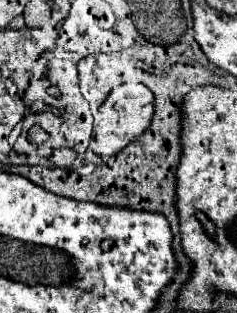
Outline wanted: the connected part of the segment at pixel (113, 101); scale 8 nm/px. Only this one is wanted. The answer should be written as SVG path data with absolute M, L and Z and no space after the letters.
M126 82L118 88L114 88L104 104L94 112L94 138L90 142L90 148L98 156L114 156L124 146L134 142L146 128L150 128L150 120L154 116L154 94L148 86L140 82Z

